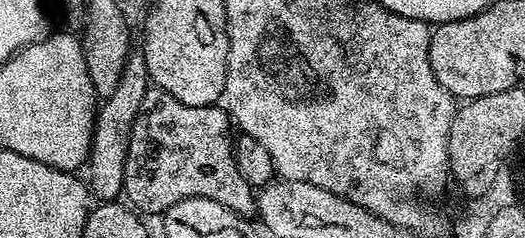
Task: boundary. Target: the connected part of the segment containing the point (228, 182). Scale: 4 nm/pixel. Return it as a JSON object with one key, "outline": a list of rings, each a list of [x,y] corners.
{"outline":[[[148,88],[145,99],[141,99],[141,107],[137,119],[133,123],[133,131],[129,139],[129,151],[125,155],[125,183],[123,193],[126,200],[140,214],[163,214],[181,199],[200,197],[213,199],[213,203],[221,203],[221,207],[229,207],[229,211],[238,213],[248,219],[256,216],[256,190],[247,182],[245,175],[237,171],[237,159],[233,144],[233,122],[226,110],[218,104],[205,107],[189,107],[189,103],[181,103],[173,99],[163,89]]]}

